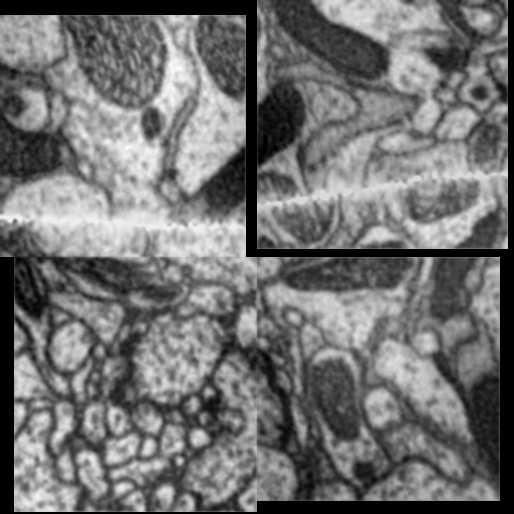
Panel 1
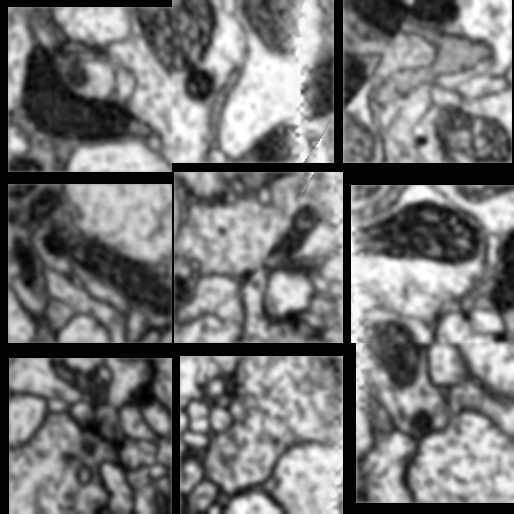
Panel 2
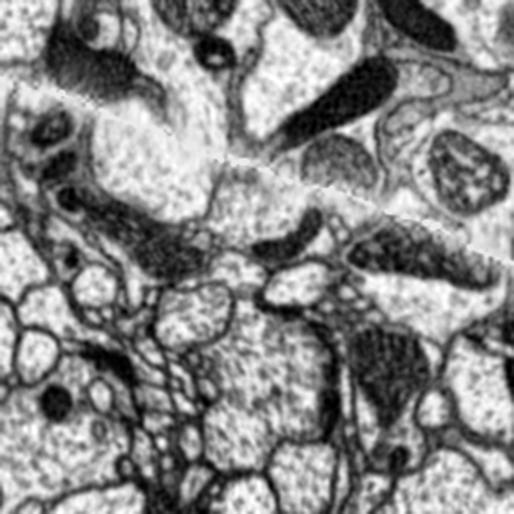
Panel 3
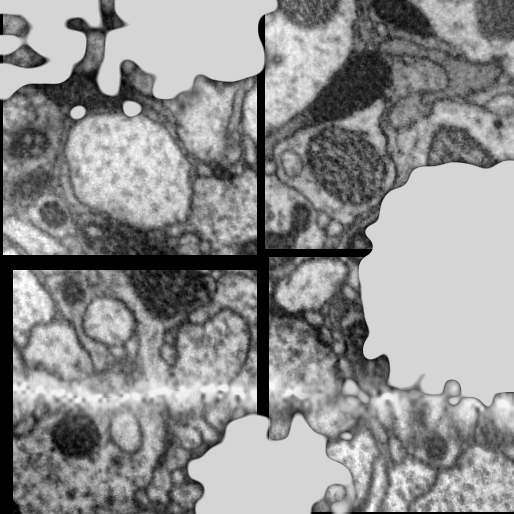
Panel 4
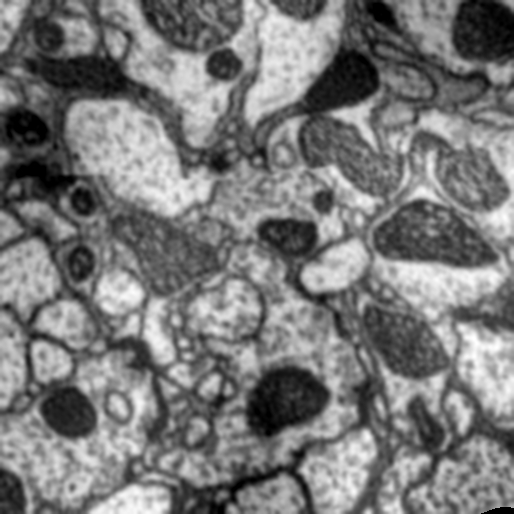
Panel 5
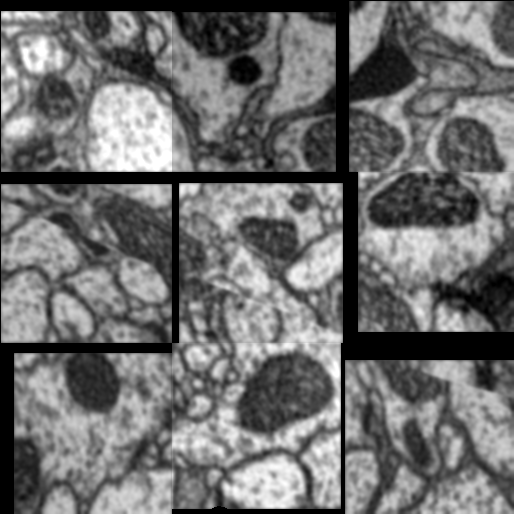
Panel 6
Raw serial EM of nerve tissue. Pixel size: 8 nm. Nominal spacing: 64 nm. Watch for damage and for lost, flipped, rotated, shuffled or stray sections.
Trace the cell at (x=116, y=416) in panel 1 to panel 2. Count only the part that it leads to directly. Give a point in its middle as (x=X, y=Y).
(x=132, y=423)

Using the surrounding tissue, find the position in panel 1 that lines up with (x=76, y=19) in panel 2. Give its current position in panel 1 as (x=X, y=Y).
(x=9, y=43)

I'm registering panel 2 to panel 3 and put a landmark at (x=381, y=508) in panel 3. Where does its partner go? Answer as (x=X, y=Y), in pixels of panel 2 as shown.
(x=409, y=466)

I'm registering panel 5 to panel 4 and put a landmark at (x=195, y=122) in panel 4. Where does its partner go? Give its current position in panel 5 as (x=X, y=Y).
(x=190, y=115)

